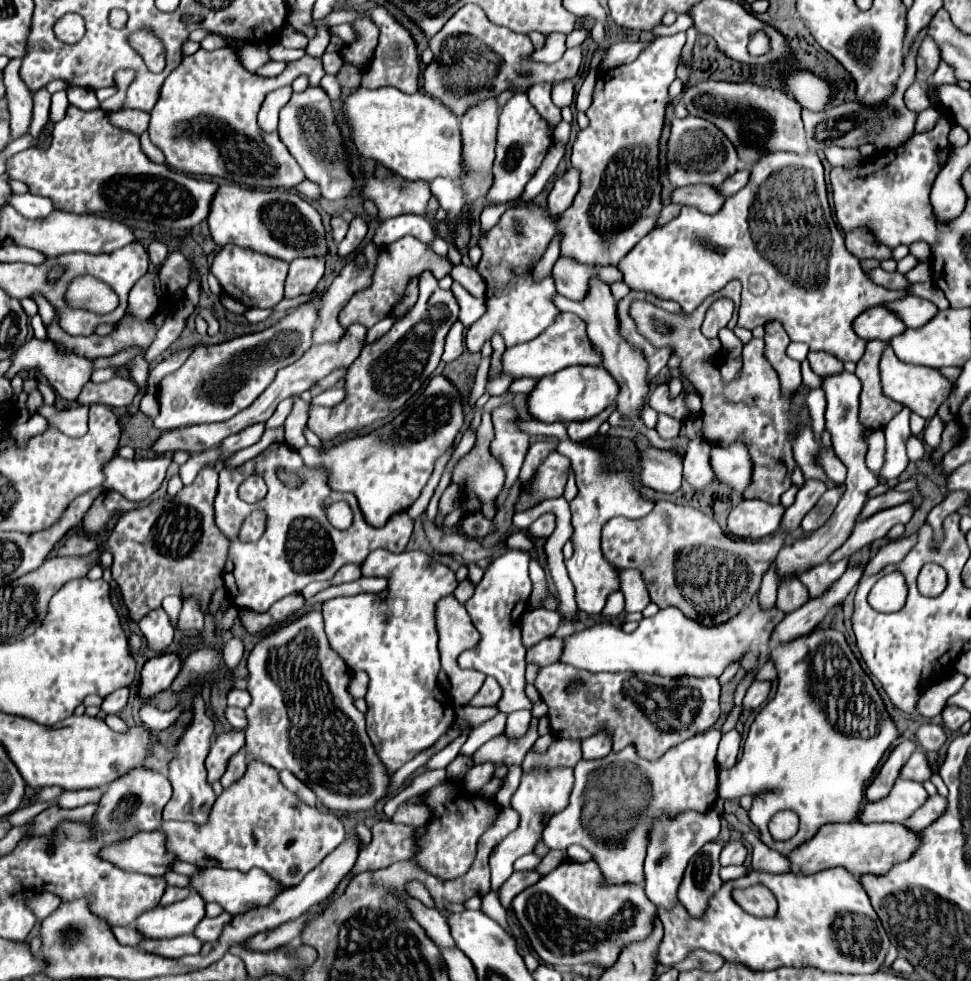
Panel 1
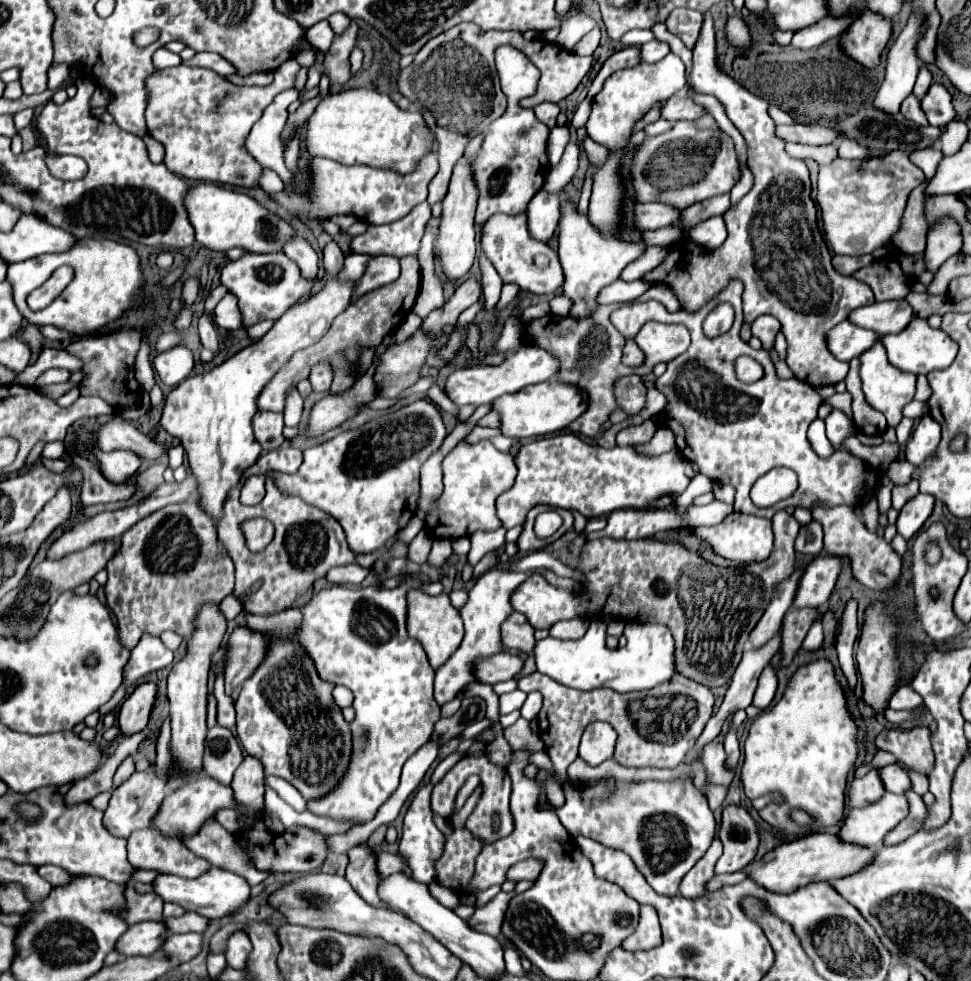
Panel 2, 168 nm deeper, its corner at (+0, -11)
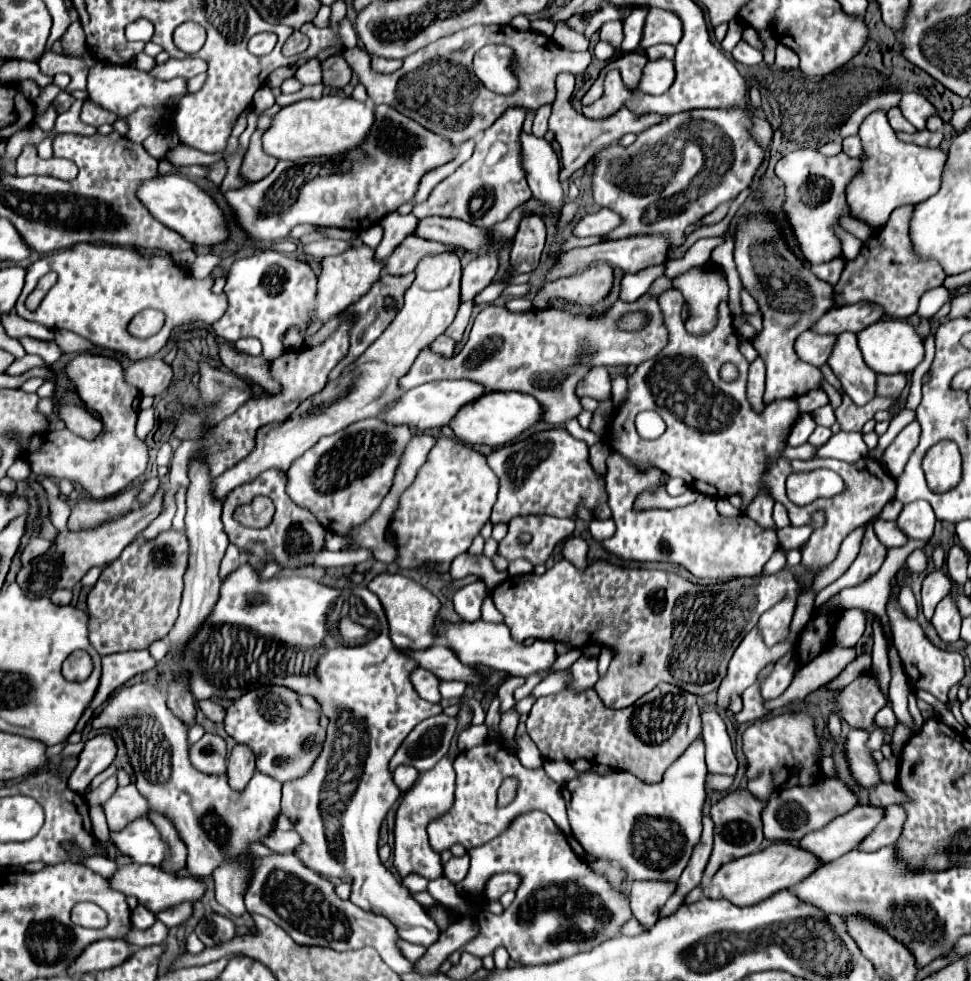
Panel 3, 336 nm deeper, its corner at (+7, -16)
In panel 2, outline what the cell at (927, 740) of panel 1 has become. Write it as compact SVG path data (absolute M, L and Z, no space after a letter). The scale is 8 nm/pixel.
M912 727L908 731L886 729L876 737L876 745L922 775L928 775L934 767L934 751L928 727Z

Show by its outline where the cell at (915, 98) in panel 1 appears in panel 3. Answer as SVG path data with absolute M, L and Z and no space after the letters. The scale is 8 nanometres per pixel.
M891 108L887 110L887 120L891 124L891 128L895 130L903 130L903 132L915 132L915 128L903 118L903 114L899 112L899 108Z

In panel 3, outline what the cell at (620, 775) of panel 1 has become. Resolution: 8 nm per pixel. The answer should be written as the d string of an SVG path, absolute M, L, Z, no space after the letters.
M717 710L701 712L703 720L703 740L707 748L707 768L713 774L729 774L735 776L737 758L731 748L731 740L725 728L723 718Z

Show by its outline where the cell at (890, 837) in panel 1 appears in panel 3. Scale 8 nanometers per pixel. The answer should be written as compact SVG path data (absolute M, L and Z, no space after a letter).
M773 842L765 850L759 850L755 854L743 856L741 860L733 860L721 866L713 876L713 880L703 884L703 896L711 900L729 900L739 908L753 906L761 900L767 900L771 894L779 890L787 890L793 884L801 882L819 866L821 862L813 854L805 852L803 848L789 842Z

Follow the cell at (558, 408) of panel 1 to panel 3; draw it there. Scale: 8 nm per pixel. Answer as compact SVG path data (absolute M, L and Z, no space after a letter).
M487 392L485 396L473 400L473 404L465 404L465 408L457 412L457 416L449 422L449 426L455 438L461 440L463 444L487 444L497 448L517 438L517 434L521 434L539 420L541 408L533 396L521 392Z

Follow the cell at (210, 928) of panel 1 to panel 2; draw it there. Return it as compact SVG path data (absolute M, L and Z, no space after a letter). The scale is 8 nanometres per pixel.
M184 933L184 935L170 935L164 943L164 949L170 959L178 963L186 963L194 959L202 951L202 933Z

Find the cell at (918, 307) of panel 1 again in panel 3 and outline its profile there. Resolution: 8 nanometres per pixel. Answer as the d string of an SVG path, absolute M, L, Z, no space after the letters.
M849 304L849 306L835 306L831 312L825 312L813 330L819 334L841 334L841 332L861 332L861 328L877 322L883 318L883 310L875 304Z

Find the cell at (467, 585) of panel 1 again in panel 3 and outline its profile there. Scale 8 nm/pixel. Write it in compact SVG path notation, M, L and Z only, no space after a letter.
M463 552L461 556L457 556L453 560L449 572L451 572L453 580L463 580L467 576L477 576L485 582L489 590L493 590L509 576L507 572L499 572L496 568L493 568L493 564L487 556L483 556L483 554L473 556L469 552Z

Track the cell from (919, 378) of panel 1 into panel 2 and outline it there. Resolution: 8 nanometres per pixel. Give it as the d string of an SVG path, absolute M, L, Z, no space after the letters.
M876 343L872 349L862 353L860 361L862 361L860 377L862 377L862 389L864 389L864 395L866 395L866 401L874 409L884 413L890 427L896 427L904 419L902 409L914 399L916 375L914 373L904 373L904 371L892 367L892 363L888 363L888 357L884 355L884 345L882 343Z

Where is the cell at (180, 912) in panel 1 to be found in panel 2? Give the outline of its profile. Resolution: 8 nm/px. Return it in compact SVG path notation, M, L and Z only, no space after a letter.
M148 921L148 923L136 923L128 927L128 931L118 939L116 949L128 957L128 955L154 955L162 949L164 941L172 935L172 931L166 927L164 921Z

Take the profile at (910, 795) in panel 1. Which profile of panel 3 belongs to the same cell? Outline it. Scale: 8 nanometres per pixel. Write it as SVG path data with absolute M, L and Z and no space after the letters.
M863 804L855 806L849 812L837 816L825 828L817 832L809 832L801 838L801 848L813 852L817 860L829 862L857 848L857 844L877 826L881 820L881 808Z

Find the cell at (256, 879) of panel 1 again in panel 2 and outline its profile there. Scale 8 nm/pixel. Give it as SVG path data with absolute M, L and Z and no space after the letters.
M210 869L208 873L196 877L196 879L184 879L176 875L160 875L156 877L154 893L158 893L164 901L176 903L184 907L186 911L196 911L208 919L222 919L228 917L236 911L240 911L248 901L250 901L250 885L244 881L244 877L232 873L232 871L220 871L220 869Z

